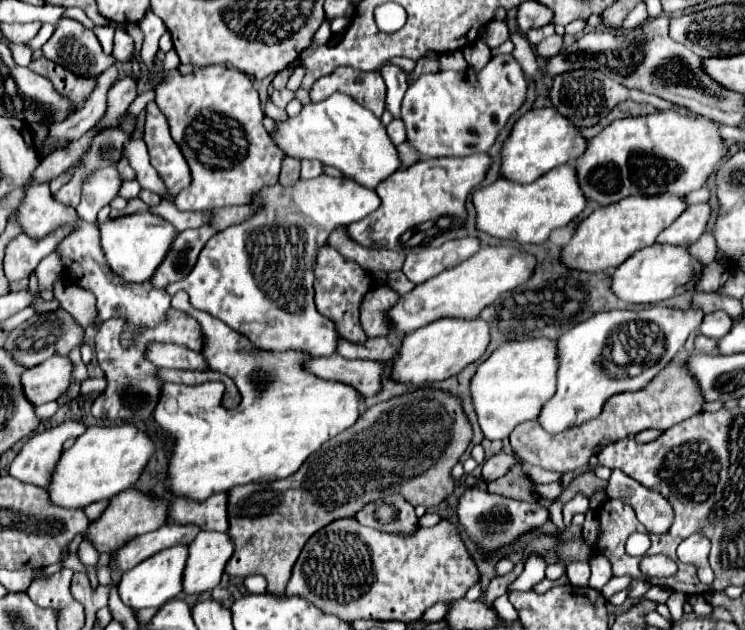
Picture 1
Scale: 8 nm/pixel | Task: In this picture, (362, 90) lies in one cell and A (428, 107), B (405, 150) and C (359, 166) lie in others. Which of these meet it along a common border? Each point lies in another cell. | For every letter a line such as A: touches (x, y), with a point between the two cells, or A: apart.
A: apart
B: apart
C: touches (352, 98)

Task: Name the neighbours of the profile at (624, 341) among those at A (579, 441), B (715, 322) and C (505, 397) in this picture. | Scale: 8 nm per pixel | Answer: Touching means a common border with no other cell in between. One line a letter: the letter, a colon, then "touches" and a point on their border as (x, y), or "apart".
A: touches (603, 404)
B: touches (701, 322)
C: touches (556, 379)

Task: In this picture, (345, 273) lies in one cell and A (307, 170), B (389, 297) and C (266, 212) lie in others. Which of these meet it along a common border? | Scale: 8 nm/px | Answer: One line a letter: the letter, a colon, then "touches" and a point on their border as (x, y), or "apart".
A: apart
B: touches (359, 312)
C: touches (313, 295)

